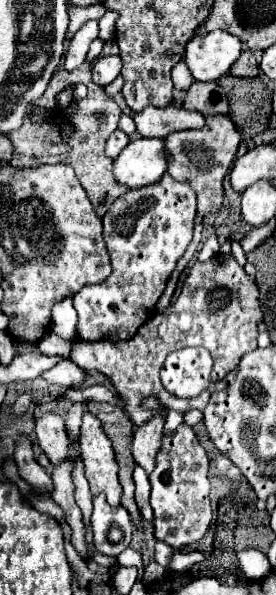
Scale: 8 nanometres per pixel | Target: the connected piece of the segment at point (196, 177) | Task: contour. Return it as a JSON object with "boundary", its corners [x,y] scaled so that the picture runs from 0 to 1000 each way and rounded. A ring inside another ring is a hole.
{"boundary":[[[822,192],[757,195],[728,218],[627,222],[598,232],[605,239],[605,289],[627,303],[678,306],[714,323],[714,360],[743,363],[801,350],[808,336],[808,299],[822,296],[851,259],[873,242],[873,225]],[[808,205],[808,212],[793,208]]]}

